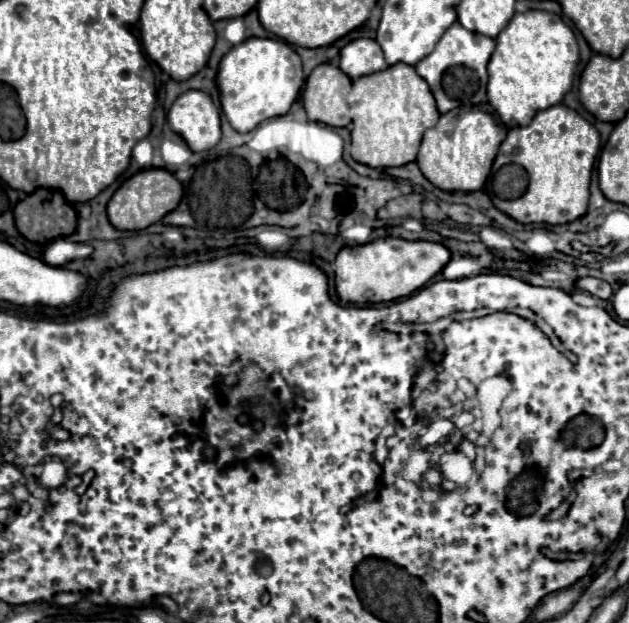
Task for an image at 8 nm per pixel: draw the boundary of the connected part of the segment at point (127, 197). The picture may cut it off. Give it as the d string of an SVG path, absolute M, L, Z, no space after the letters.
M163 168L141 170L133 174L127 182L123 182L119 190L113 194L113 198L107 204L107 216L117 230L143 230L153 222L161 220L167 212L175 210L181 196L183 196L183 186L169 170Z

